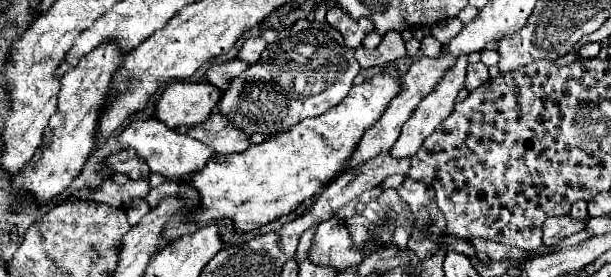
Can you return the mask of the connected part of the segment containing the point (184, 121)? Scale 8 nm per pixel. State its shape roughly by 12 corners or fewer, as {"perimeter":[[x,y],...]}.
{"perimeter":[[171,83],[155,117],[171,129],[211,117],[221,89]]}

